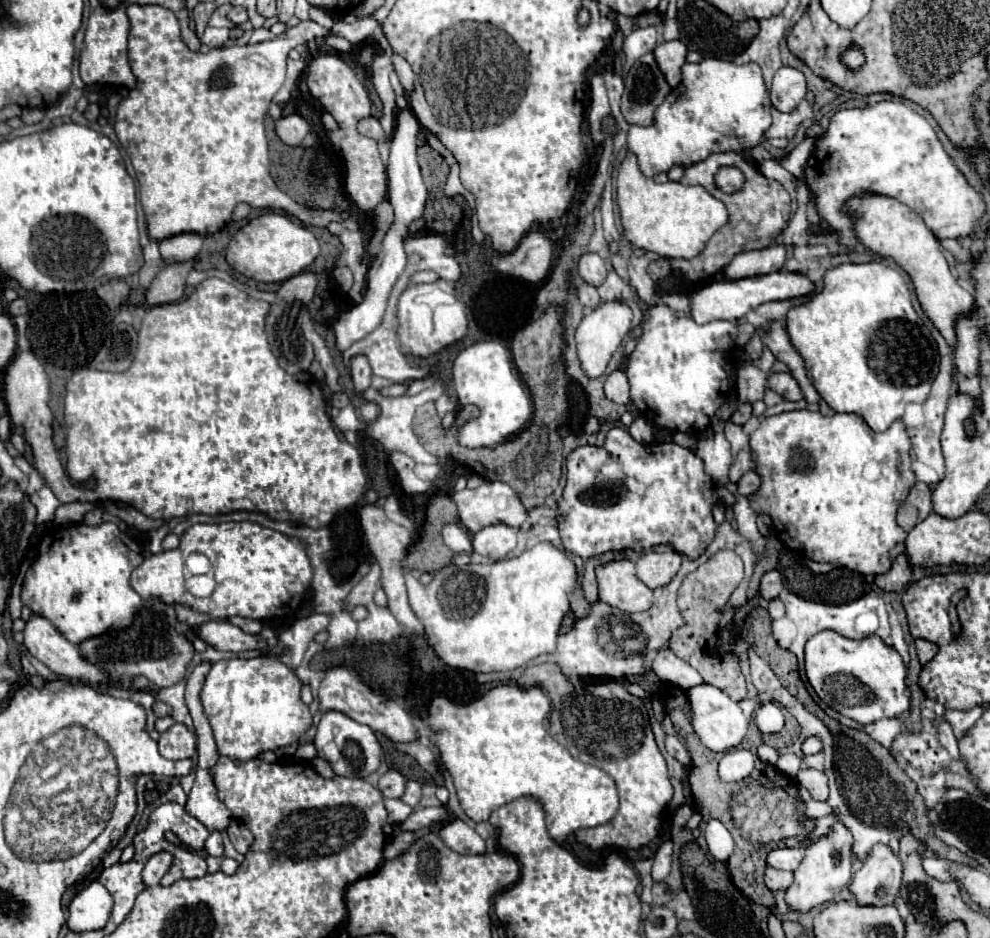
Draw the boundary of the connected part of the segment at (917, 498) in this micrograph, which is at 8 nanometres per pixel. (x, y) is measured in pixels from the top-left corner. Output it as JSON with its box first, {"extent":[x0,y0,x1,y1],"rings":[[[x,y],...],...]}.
{"extent":[898,483,932,531],"rings":[[[916,483],[914,489],[910,489],[910,495],[904,501],[902,509],[898,509],[898,525],[902,525],[904,531],[910,531],[930,513],[932,513],[930,487],[926,483]]]}

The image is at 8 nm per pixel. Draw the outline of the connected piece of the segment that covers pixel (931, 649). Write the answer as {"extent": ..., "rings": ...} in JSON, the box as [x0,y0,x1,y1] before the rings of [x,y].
{"extent":[916,639,938,667],"rings":[[[918,639],[918,641],[916,641],[916,651],[918,651],[918,659],[920,659],[922,667],[924,667],[926,663],[930,663],[930,661],[934,659],[938,647],[936,647],[934,643],[926,641],[926,639]]]}

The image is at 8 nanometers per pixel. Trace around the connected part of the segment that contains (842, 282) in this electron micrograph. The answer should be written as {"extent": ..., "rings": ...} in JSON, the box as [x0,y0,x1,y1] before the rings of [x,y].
{"extent":[786,261,940,431],"rings":[[[870,261],[870,263],[842,263],[838,267],[832,267],[824,273],[824,289],[820,293],[816,293],[812,299],[808,299],[806,303],[798,305],[798,307],[792,307],[786,315],[786,331],[788,331],[788,337],[794,345],[794,349],[800,353],[800,357],[804,359],[804,365],[806,365],[806,375],[808,379],[812,381],[812,385],[816,387],[816,391],[820,393],[820,397],[836,411],[836,413],[856,413],[860,415],[870,429],[874,431],[886,431],[890,427],[892,421],[900,419],[904,415],[904,407],[906,403],[910,401],[916,401],[916,403],[922,403],[928,393],[930,393],[930,385],[934,381],[934,377],[938,375],[938,365],[940,365],[940,355],[938,355],[938,347],[936,347],[936,341],[934,337],[930,335],[930,331],[926,329],[926,325],[922,325],[922,319],[918,317],[918,313],[912,309],[912,299],[910,299],[910,291],[908,291],[908,285],[904,281],[904,277],[884,265],[884,263],[878,263],[878,261]]]}

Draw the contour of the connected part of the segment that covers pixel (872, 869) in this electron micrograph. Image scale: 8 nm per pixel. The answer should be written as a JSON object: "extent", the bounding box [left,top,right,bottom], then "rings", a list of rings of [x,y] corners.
{"extent":[850,843,902,905],"rings":[[[880,843],[854,875],[850,891],[860,905],[890,905],[900,891],[902,871],[902,859],[888,845]]]}

